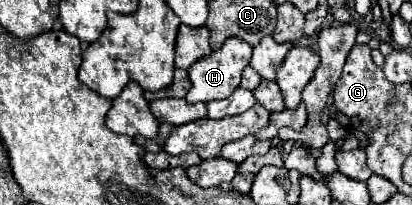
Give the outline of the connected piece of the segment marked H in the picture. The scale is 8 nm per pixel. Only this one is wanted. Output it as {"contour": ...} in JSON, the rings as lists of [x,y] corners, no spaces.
{"contour":[[[229,37],[221,49],[213,51],[211,55],[199,59],[189,67],[189,79],[191,79],[191,89],[187,91],[185,99],[189,103],[207,103],[213,99],[225,99],[229,97],[241,83],[241,73],[251,61],[251,45],[243,41],[241,37]]]}

